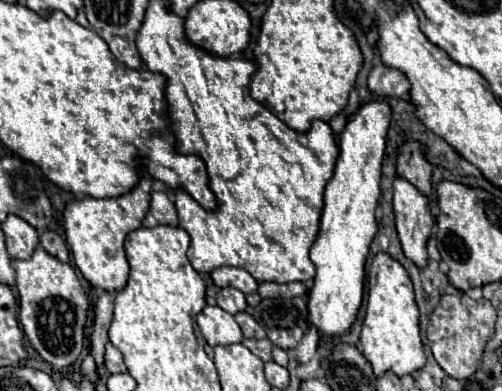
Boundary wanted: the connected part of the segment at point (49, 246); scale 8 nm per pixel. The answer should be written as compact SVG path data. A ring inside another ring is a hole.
M44 232L40 236L40 246L54 258L58 258L60 262L68 262L68 248L66 248L66 242L56 234L56 232Z

